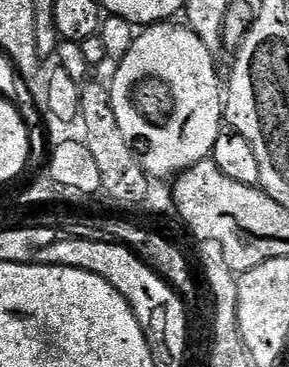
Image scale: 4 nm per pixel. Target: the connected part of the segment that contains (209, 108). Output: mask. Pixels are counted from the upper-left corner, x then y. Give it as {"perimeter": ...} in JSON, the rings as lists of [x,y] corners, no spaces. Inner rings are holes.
{"perimeter":[[[178,23],[152,24],[139,31],[132,50],[117,61],[114,81],[108,84],[116,122],[151,178],[177,177],[207,159],[213,153],[216,138],[224,131],[224,84],[218,79],[215,58],[189,26]]]}

